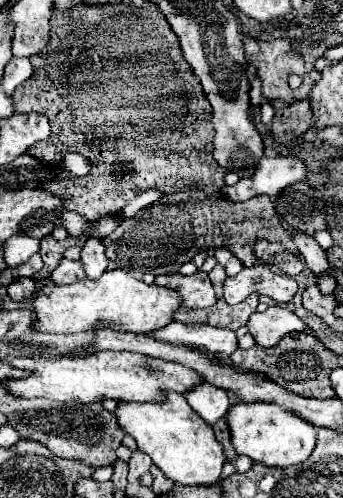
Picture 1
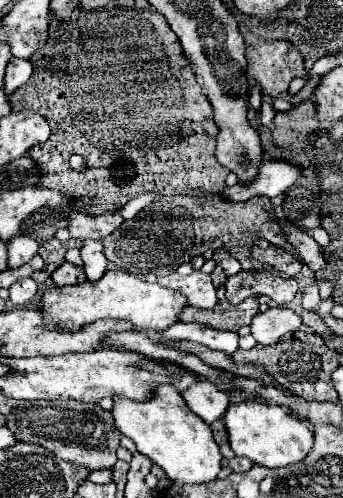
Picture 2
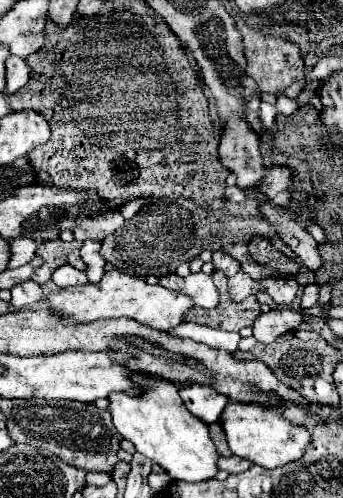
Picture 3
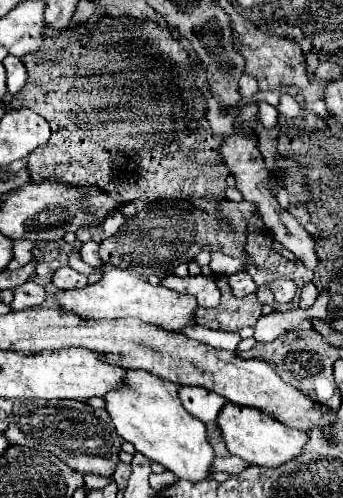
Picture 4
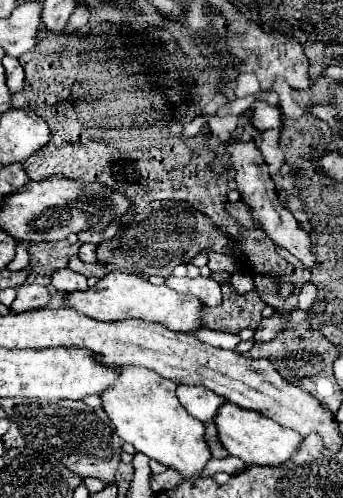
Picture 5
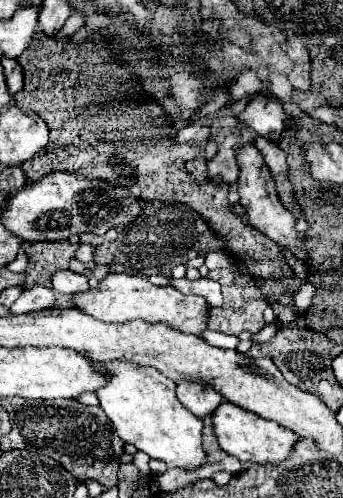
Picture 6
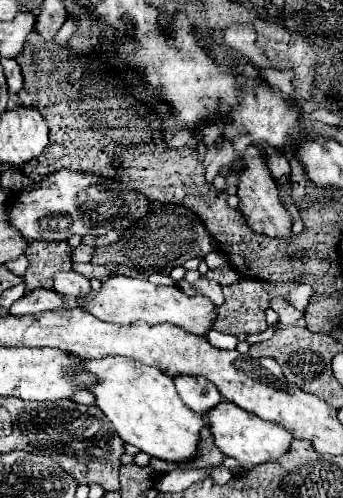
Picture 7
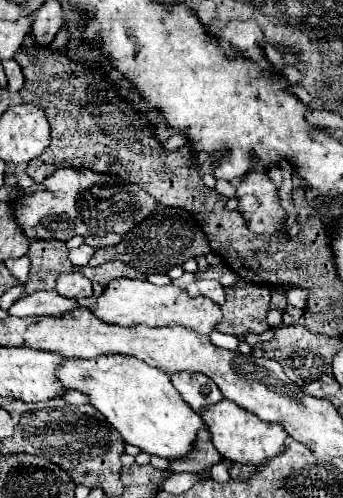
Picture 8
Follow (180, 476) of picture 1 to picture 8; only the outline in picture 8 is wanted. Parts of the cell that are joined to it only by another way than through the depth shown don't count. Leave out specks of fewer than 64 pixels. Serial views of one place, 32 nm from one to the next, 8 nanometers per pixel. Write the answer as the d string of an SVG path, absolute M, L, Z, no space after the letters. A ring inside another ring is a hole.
M104 354L94 358L66 358L60 362L56 378L70 390L88 396L88 402L102 412L122 434L126 444L134 444L148 454L180 458L194 446L202 418L182 400L166 372L160 372L134 356Z

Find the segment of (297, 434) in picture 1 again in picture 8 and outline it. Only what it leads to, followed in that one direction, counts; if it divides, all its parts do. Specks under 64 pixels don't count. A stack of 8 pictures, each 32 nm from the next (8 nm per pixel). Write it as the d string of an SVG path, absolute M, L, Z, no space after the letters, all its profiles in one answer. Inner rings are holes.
M220 400L218 404L212 404L208 408L200 410L200 418L204 426L208 428L212 436L212 444L220 452L220 456L228 462L238 462L238 464L250 464L250 466L260 466L266 460L278 456L284 452L284 448L290 442L288 432L280 424L272 422L262 422L256 414L240 408L238 404L230 400Z

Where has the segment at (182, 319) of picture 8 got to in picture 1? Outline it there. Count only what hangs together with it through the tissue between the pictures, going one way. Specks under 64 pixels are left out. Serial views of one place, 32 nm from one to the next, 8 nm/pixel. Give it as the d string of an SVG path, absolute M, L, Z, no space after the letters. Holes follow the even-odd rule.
M120 268L106 270L98 280L86 278L82 282L68 286L48 284L40 288L38 294L40 296L36 300L28 302L28 308L38 316L36 328L40 328L40 332L54 332L54 334L82 332L94 328L98 322L112 324L118 330L148 334L174 322L172 316L182 306L176 290L146 284Z

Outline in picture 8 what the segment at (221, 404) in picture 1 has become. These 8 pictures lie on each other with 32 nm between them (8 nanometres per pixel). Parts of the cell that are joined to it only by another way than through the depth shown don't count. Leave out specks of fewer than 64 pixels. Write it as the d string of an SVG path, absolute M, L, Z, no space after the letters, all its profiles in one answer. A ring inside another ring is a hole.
M182 370L182 372L174 372L170 378L172 378L174 388L184 398L184 402L196 412L200 412L204 406L216 404L224 398L220 388L202 372L184 372Z

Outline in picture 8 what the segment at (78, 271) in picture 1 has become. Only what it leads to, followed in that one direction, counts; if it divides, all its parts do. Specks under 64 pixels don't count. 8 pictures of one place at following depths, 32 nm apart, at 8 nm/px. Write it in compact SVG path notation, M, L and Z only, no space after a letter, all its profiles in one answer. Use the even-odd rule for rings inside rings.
M70 272L70 274L58 276L56 290L64 298L74 298L74 300L90 298L92 296L92 282L80 272Z

